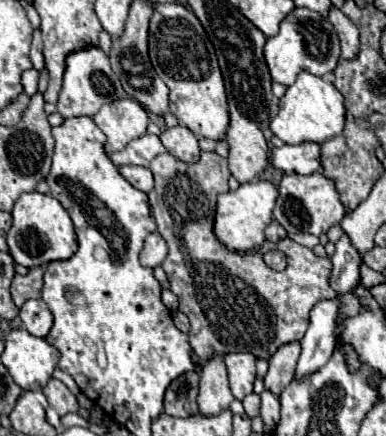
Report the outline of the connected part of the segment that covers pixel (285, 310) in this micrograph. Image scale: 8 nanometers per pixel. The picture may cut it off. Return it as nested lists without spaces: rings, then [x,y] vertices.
[[[201,152],[197,164],[185,164],[171,154],[159,154],[149,164],[155,186],[149,192],[151,214],[157,220],[157,232],[165,238],[169,254],[161,264],[167,272],[171,292],[179,298],[179,310],[189,318],[189,344],[195,354],[207,362],[211,356],[227,356],[231,352],[249,352],[255,358],[269,360],[283,344],[301,340],[309,326],[309,312],[321,300],[339,300],[335,342],[339,344],[341,320],[357,316],[361,302],[353,290],[337,294],[329,286],[333,264],[329,258],[315,256],[309,248],[299,246],[291,238],[277,244],[265,242],[265,252],[279,248],[287,254],[287,270],[275,272],[261,260],[257,252],[229,252],[213,234],[217,194],[227,192],[229,168],[227,160],[215,152]]]

